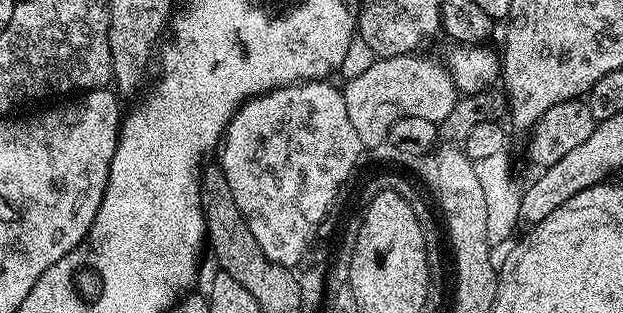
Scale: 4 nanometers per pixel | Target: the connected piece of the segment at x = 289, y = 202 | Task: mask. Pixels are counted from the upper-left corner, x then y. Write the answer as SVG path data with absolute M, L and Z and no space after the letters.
M329 79L298 81L296 85L281 85L277 89L261 93L258 97L250 97L229 121L229 126L225 129L223 144L219 149L219 154L221 153L219 164L225 172L227 187L231 187L231 195L239 207L247 227L251 231L251 235L255 235L255 243L259 243L259 247L263 247L263 255L267 255L267 259L271 259L277 262L277 264L286 267L296 266L296 261L308 251L309 244L314 243L317 229L323 223L325 217L330 214L330 209L337 197L340 185L354 176L353 168L356 167L357 160L360 159L361 152L363 152L359 134L355 132L355 127L351 124L351 118L347 115L347 103L345 102L344 92L338 86L336 89L331 82L332 80Z

